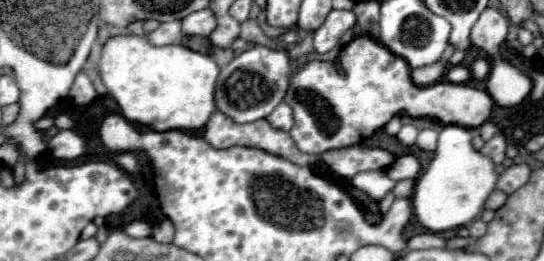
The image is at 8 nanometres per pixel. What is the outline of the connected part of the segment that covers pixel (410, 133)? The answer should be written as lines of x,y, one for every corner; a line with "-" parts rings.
410,124
402,126
402,130
396,134
398,142
400,142
400,144
404,144
404,146
414,146
416,136
418,136
418,128
416,128
416,126
410,126

